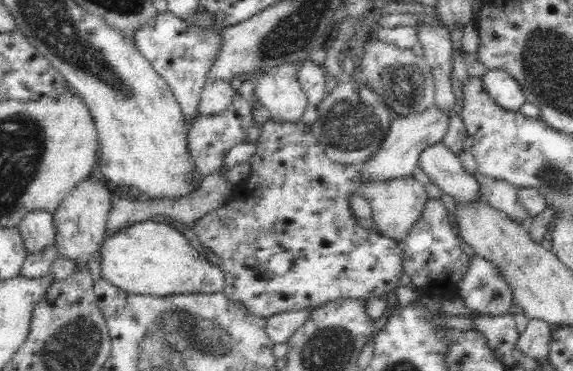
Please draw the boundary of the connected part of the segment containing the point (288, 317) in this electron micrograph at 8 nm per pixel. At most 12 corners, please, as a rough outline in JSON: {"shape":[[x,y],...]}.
{"shape":[[310,309],[279,312],[267,318],[271,342],[285,344],[309,319]]}

